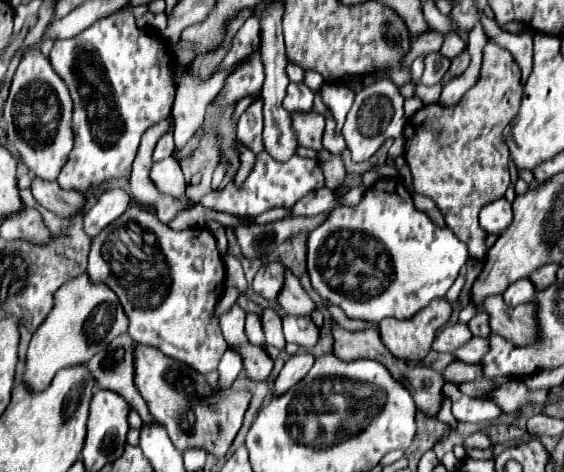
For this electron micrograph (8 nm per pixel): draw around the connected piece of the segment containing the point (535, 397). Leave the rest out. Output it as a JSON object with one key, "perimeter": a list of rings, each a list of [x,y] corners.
{"perimeter":[[[511,380],[507,384],[501,384],[493,394],[487,396],[497,406],[503,408],[503,412],[515,412],[523,404],[539,404],[543,406],[547,400],[545,390],[529,390],[521,380]]]}

